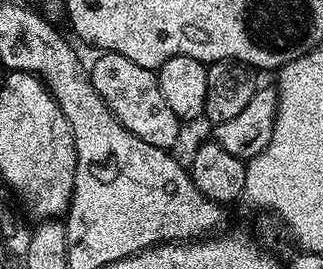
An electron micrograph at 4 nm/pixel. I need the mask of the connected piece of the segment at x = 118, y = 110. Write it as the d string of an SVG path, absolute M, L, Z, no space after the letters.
M101 52L97 57L100 58L90 65L94 91L98 91L118 123L122 123L130 135L138 135L142 143L171 150L172 144L180 137L182 122L178 115L174 115L174 111L170 111L162 90L158 88L155 72L146 67L138 67L138 63L134 63L134 59L126 59L126 55Z

